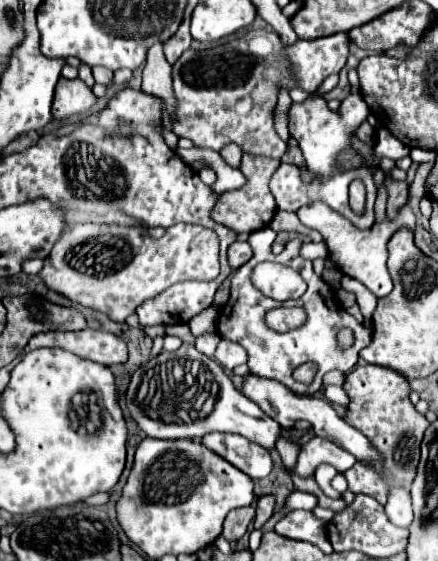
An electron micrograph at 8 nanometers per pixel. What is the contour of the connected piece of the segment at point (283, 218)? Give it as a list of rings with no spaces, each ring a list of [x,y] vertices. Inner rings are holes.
[[[277,210],[269,224],[269,227],[277,233],[283,231],[294,231],[294,233],[306,235],[306,237],[310,237],[310,241],[314,241],[314,243],[322,241],[322,235],[320,235],[318,231],[314,231],[314,229],[308,229],[308,227],[300,225],[300,221],[298,221],[296,213],[288,213],[288,211]]]

